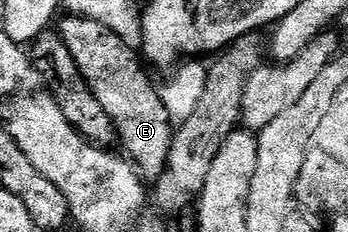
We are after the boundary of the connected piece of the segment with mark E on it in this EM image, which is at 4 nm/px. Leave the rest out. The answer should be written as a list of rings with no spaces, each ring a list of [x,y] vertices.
[[[74,16],[63,18],[59,27],[63,44],[67,44],[67,52],[75,56],[75,64],[79,64],[79,72],[83,80],[87,80],[91,92],[95,92],[95,100],[99,100],[103,112],[111,116],[128,161],[133,163],[142,179],[160,178],[173,147],[175,123],[163,104],[160,89],[156,85],[153,87],[145,71],[146,63],[139,57],[138,51],[128,47],[115,31],[99,20]]]

